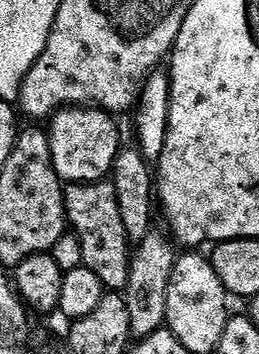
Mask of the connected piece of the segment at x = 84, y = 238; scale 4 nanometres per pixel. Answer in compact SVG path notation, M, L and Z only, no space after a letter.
M112 182L68 184L64 189L64 214L71 231L81 242L83 267L90 270L100 268L100 260L104 260L104 256L112 256L112 264L116 264L116 268L129 263L130 245L119 210L119 196Z

